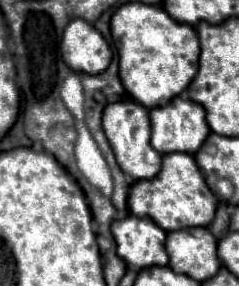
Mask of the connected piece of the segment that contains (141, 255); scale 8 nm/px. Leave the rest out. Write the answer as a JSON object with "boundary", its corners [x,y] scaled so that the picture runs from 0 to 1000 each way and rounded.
{"boundary":[[[531,755],[464,783],[464,818],[490,846],[490,888],[531,930],[598,944],[707,923],[690,874],[699,811],[640,783],[640,769]]]}

